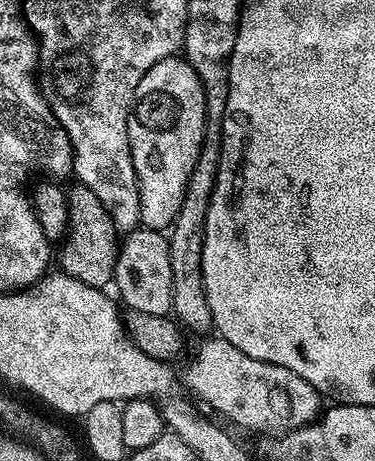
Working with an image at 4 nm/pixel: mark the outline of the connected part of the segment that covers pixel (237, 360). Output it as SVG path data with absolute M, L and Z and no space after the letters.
M212 339L203 341L197 353L190 358L185 368L185 384L207 407L214 408L218 417L226 416L231 423L250 428L253 432L284 434L302 428L321 415L321 393L303 382L299 374L287 370L287 366L247 358L247 354L243 354L243 350L235 350L231 342Z

